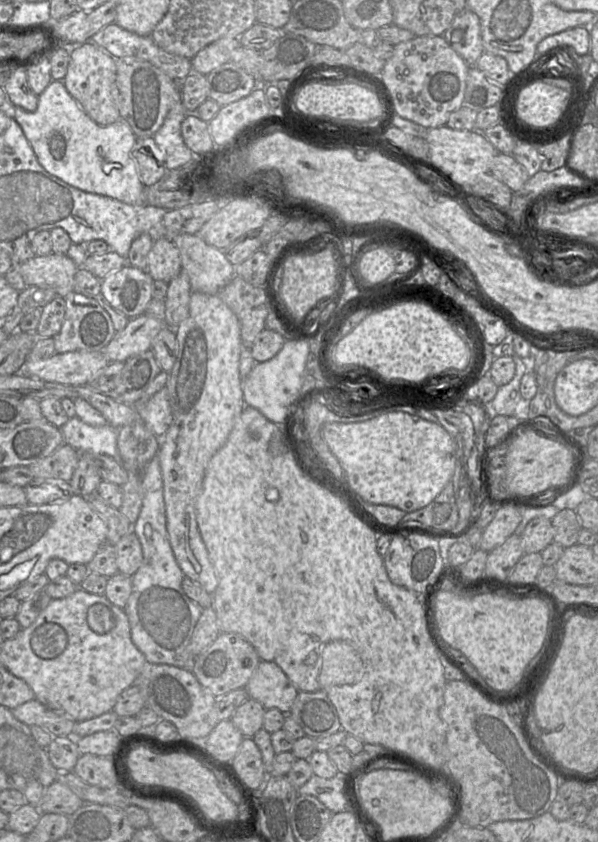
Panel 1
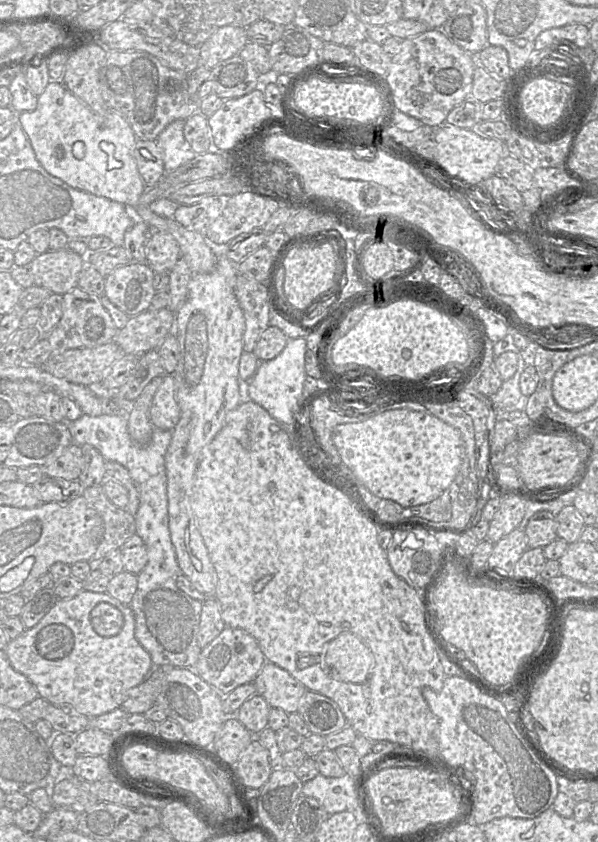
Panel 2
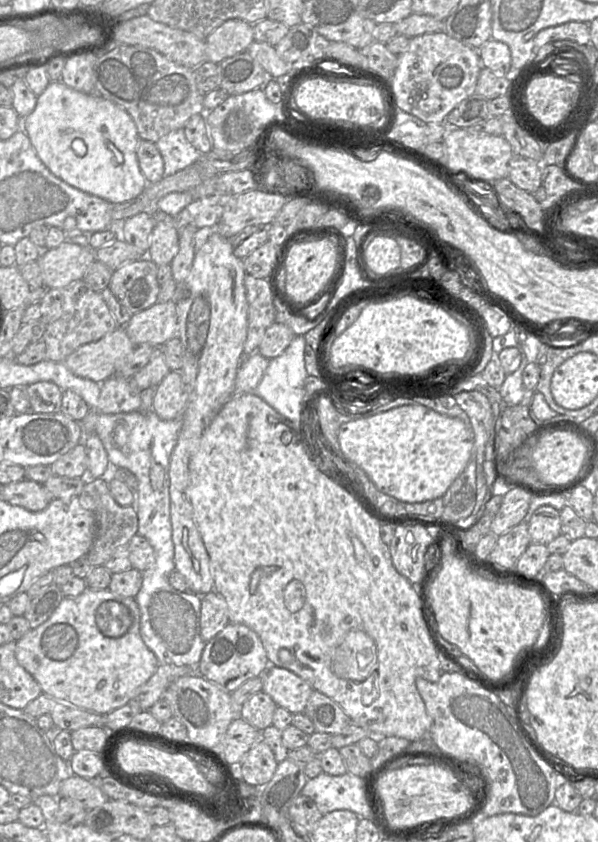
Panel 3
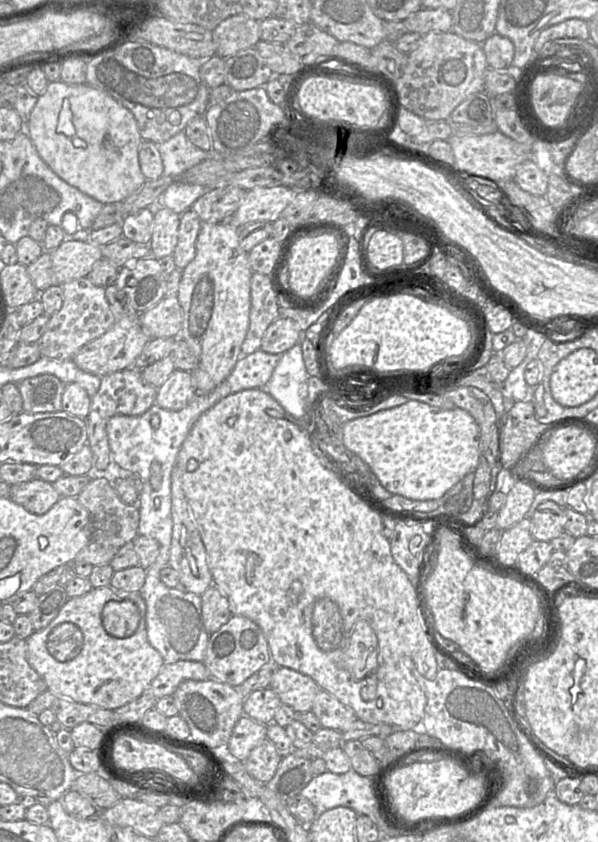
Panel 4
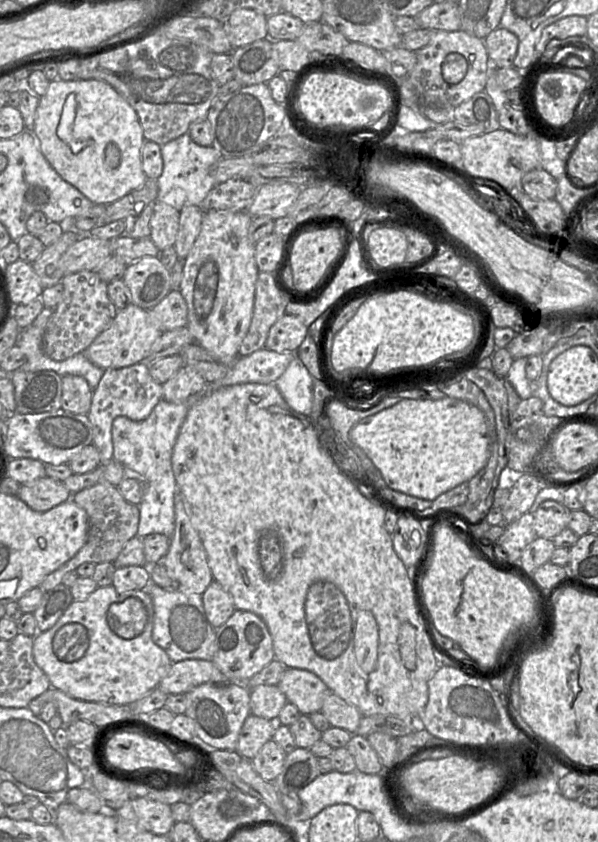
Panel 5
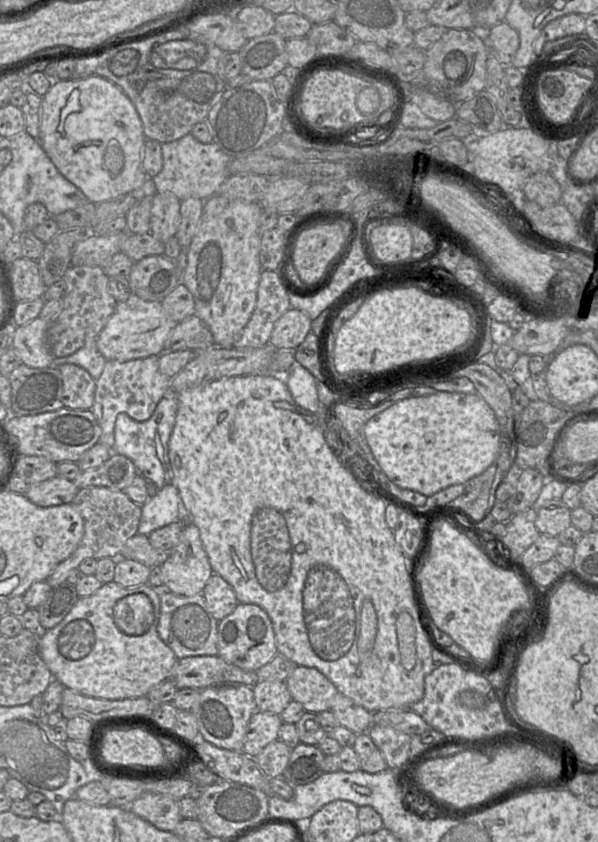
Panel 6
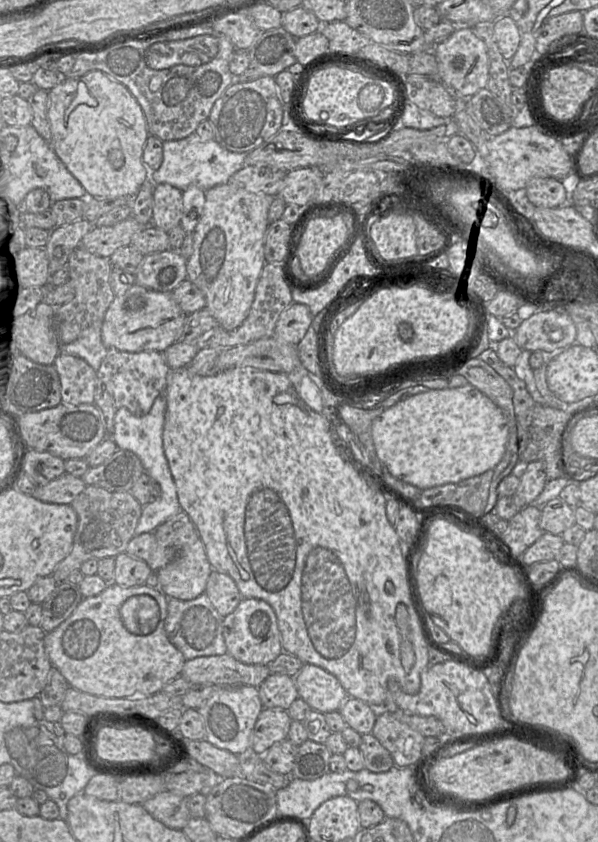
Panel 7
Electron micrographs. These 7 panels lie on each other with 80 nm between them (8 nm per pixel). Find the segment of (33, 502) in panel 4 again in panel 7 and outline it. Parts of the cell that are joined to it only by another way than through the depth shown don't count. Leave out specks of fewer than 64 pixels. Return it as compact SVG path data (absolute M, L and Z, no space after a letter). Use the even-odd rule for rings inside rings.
M64 473L45 485L38 485L33 497L45 503L71 505L86 486L80 477Z

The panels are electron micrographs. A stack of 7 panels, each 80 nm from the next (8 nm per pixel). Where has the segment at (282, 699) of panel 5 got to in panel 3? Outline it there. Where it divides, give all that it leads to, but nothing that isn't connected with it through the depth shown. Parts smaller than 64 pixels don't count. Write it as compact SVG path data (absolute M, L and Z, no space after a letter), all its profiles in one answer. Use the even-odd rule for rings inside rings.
M259 691L246 700L238 708L238 716L259 731L272 725L272 719L277 705L263 691Z

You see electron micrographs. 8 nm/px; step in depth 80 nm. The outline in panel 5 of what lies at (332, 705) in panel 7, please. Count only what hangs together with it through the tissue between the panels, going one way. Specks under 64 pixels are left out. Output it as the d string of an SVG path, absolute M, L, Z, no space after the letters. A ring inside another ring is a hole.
M287 668L278 687L287 701L294 704L302 715L319 712L326 695L330 692L316 674L298 668Z

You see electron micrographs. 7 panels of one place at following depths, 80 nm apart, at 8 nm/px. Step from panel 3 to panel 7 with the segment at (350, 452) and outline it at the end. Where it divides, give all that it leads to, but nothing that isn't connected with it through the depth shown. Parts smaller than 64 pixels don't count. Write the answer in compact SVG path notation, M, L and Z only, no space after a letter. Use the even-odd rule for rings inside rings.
M471 384L436 389L399 401L372 424L378 458L390 474L425 490L459 482L495 468L508 442L508 418L484 393Z

